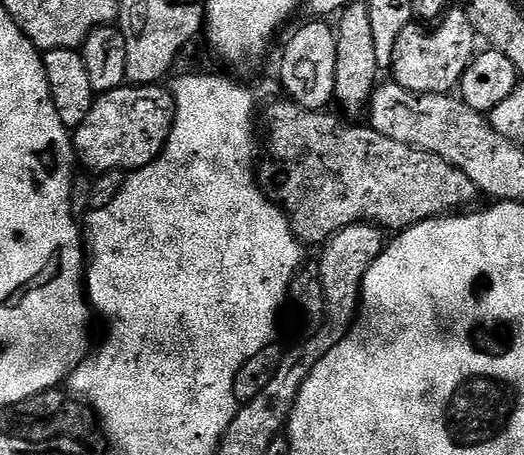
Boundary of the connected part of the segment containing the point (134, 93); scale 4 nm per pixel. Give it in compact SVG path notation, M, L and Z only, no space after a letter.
M129 84L116 87L107 94L99 94L95 97L88 116L73 131L72 141L74 152L79 163L82 162L93 172L107 170L120 170L133 172L141 166L146 166L152 160L158 158L158 153L166 147L168 136L172 132L176 104L174 97L170 95L165 85L155 84L152 86L131 86Z

